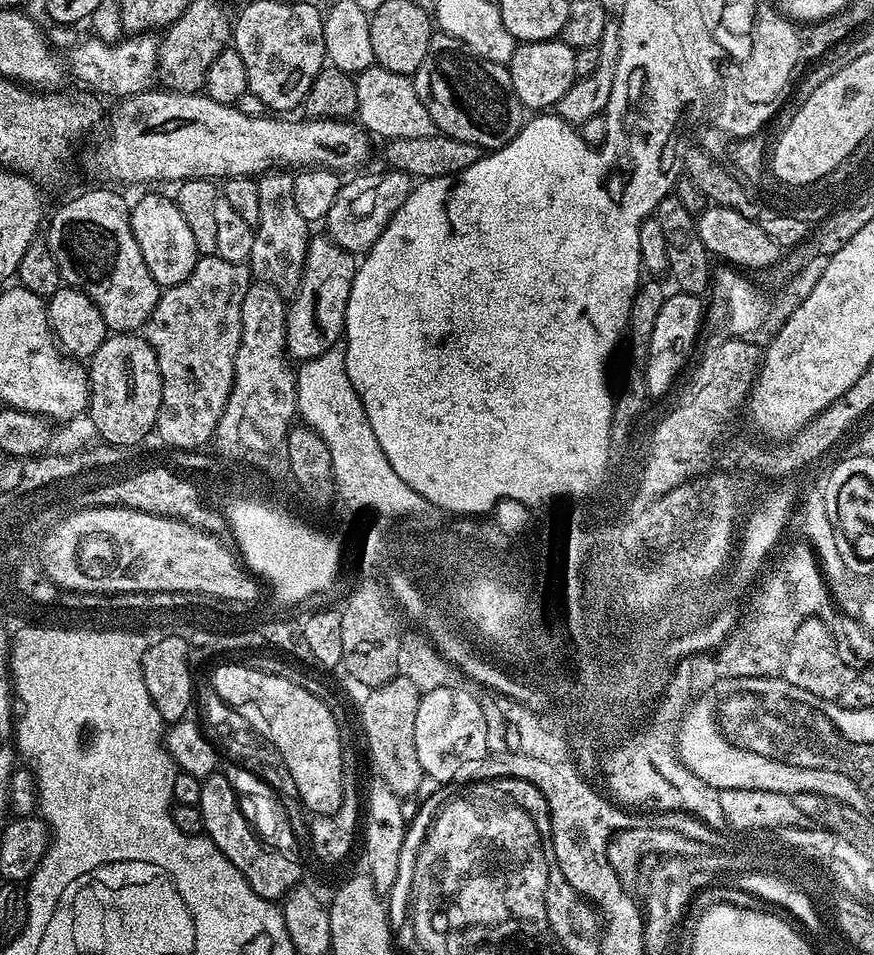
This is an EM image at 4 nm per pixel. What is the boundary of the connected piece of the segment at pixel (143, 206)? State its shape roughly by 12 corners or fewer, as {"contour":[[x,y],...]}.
{"contour":[[168,196],[130,208],[132,233],[161,289],[194,270],[194,238]]}

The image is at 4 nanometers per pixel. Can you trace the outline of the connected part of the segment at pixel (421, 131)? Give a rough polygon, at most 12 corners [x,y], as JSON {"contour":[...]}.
{"contour":[[359,73],[356,116],[385,141],[437,135],[412,76]]}

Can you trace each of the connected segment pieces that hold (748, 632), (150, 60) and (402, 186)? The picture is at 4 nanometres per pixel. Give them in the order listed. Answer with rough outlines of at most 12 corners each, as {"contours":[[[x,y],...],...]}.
{"contours":[[[813,547],[771,561],[718,668],[753,675],[756,654],[787,650],[812,608],[830,602]],[[152,38],[84,40],[68,56],[96,94],[147,92],[158,72]],[[413,177],[341,183],[326,234],[347,252],[378,242]]]}

